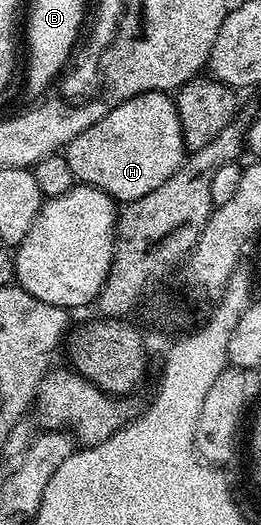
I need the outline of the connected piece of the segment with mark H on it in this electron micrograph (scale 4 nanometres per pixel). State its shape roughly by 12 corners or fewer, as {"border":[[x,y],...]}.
{"border":[[175,98],[120,103],[64,146],[75,182],[118,203],[187,153]]}

